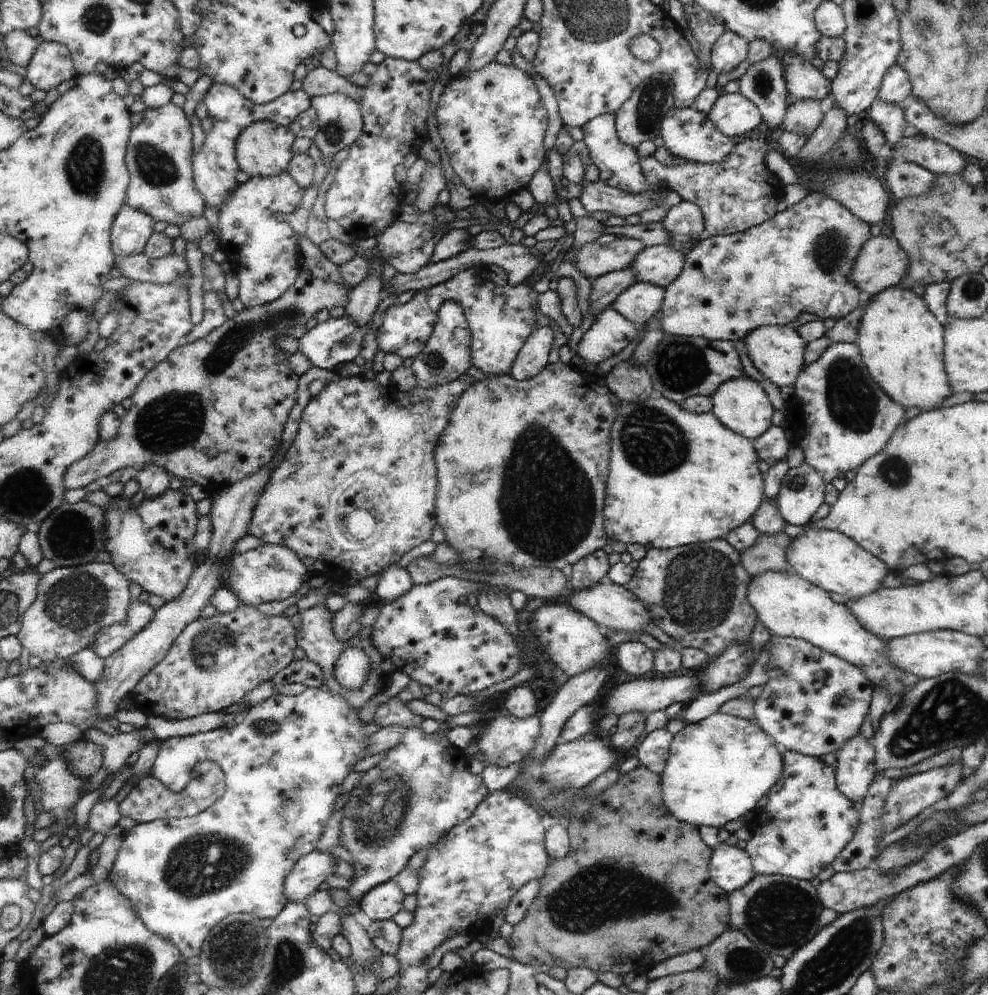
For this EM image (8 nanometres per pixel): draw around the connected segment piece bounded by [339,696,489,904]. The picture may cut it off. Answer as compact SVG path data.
M397 696L376 706L373 719L381 729L387 726L405 728L405 736L399 742L399 746L392 748L377 767L363 774L359 788L356 788L342 808L339 856L349 862L355 870L353 884L348 892L357 904L360 904L369 890L395 879L417 852L437 846L443 836L447 836L453 828L468 821L489 792L481 775L475 775L469 770L470 756L451 744L445 728L440 727L436 733L427 734L423 730L425 718L411 712L411 708Z

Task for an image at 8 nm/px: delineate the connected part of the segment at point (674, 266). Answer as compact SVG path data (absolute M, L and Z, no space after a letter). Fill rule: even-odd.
M653 245L643 248L635 256L629 270L637 283L646 282L660 287L668 287L679 278L685 266L686 254L669 245Z

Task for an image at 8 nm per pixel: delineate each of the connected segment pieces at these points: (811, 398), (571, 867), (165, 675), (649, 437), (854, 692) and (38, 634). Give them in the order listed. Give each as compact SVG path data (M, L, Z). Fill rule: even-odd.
M855 343L830 344L815 362L801 369L793 385L793 394L785 401L784 417L797 420L793 430L797 436L796 445L803 452L805 464L811 466L825 483L843 478L847 472L881 452L893 430L903 422L905 410L873 382Z
M642 764L635 770L625 773L613 784L609 786L607 790L601 791L597 795L597 802L595 802L595 810L591 816L585 816L585 818L571 818L565 823L570 834L571 852L567 858L561 858L561 860L549 860L549 866L545 876L540 880L542 888L539 894L531 904L531 908L528 910L527 918L523 918L521 922L513 926L513 932L509 936L509 944L513 948L513 959L517 962L526 965L541 965L547 964L550 967L560 966L566 971L579 967L593 968L593 956L599 952L599 956L607 956L609 960L605 960L605 966L611 964L611 966L617 966L617 968L597 968L597 970L613 970L614 973L629 974L634 972L635 974L644 974L651 970L652 966L672 959L685 952L691 952L691 950L700 949L703 946L708 946L713 939L716 939L723 932L731 928L731 917L728 905L728 894L721 889L717 884L713 884L709 880L710 876L707 876L707 858L699 858L699 856L712 856L711 850L701 842L699 834L697 834L697 827L688 822L681 822L677 820L676 816L673 816L663 800L663 790L661 790L661 777L655 772L651 772L649 768ZM629 918L631 918L631 928L635 928L637 932L649 932L649 934L643 934L643 938L635 938L635 944L637 948L643 952L643 960L639 962L629 962L629 946L623 946L627 952L625 954L617 954L619 958L615 960L615 954L613 952L619 952L619 930L621 928L627 928L629 926Z
M241 603L233 614L199 618L189 624L165 660L141 680L129 697L147 716L171 720L224 711L287 668L295 660L293 650L297 646L297 629L291 617L265 615L255 606Z
M656 395L647 398L647 400L639 400L639 402L623 403L621 414L611 428L611 436L611 465L604 510L606 518L604 523L610 541L620 540L625 545L639 543L648 549L671 549L693 543L707 542L715 540L715 538L724 538L725 534L739 527L739 524L748 522L751 514L757 510L757 506L761 504L761 500L764 498L762 474L757 469L758 458L752 441L733 432L732 429L725 428L725 425L722 425L711 412L699 414L690 412L681 408L679 403L669 400L668 397Z
M771 637L769 646L769 662L767 662L767 682L761 685L761 693L753 702L753 719L756 725L785 751L795 752L803 756L817 758L831 754L839 748L841 742L855 736L865 720L872 687L869 680L851 664L841 658L823 652L803 639L791 637Z
M89 562L74 567L56 567L43 575L40 595L26 612L18 638L31 655L39 656L44 662L66 660L78 652L88 649L101 630L113 624L125 624L129 620L131 581L110 562Z

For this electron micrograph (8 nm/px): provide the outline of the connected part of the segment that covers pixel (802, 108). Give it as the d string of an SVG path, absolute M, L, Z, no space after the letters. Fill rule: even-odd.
M795 100L785 108L779 127L793 134L809 136L822 121L823 112L817 100Z

